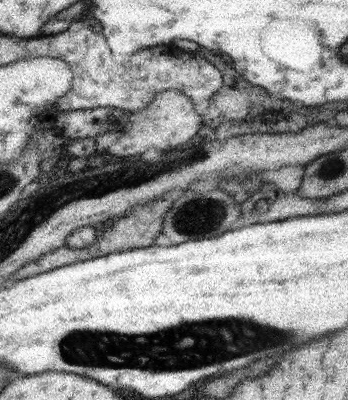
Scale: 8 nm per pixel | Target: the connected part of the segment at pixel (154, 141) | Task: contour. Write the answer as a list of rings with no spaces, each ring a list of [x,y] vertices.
[[[169,89],[158,93],[148,106],[130,112],[130,115],[124,110],[111,107],[62,111],[56,117],[54,132],[68,137],[69,140],[93,140],[97,151],[107,151],[116,157],[129,159],[132,156],[140,156],[150,147],[162,152],[182,147],[198,134],[202,134],[202,131],[205,132],[204,122],[205,118],[195,111],[190,97],[175,89]]]

